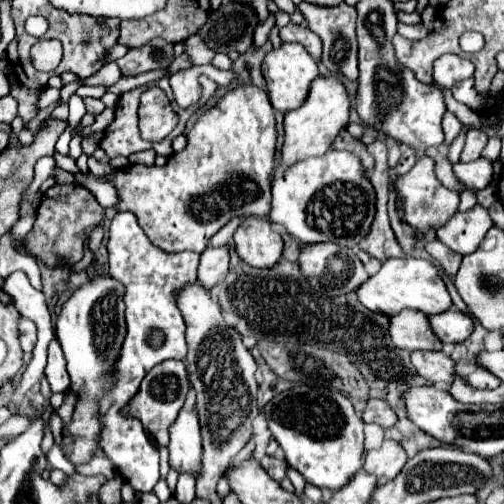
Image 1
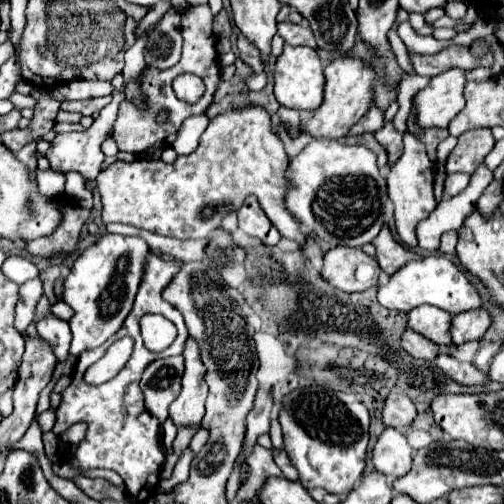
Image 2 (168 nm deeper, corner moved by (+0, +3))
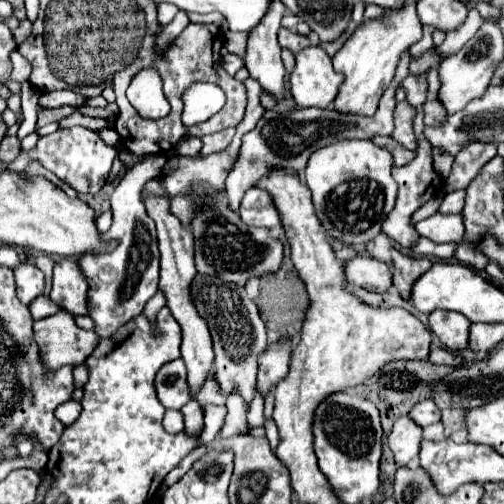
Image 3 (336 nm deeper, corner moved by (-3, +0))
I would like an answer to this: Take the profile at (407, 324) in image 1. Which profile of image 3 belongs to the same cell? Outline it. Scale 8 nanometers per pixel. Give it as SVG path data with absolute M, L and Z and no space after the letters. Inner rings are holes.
M432 311L430 329L450 351L462 351L468 347L468 333L472 321L458 311Z

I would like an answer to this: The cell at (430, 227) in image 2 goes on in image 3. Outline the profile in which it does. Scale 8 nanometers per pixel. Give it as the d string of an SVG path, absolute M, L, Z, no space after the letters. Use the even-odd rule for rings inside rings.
M436 213L436 215L416 223L416 231L422 237L432 239L434 243L460 243L464 239L462 215Z

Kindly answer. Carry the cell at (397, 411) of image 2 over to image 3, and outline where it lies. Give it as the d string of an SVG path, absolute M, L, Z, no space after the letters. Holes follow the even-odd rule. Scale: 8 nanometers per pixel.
M426 399L426 401L420 401L414 405L414 409L410 411L410 417L426 427L426 425L432 425L432 423L438 423L440 421L440 409L436 407L436 403L432 399Z

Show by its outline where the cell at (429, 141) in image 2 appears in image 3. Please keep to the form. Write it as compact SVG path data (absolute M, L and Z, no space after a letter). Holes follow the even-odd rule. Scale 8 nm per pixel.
M430 99L424 103L424 125L436 125L442 123L446 117L446 111L438 99Z

